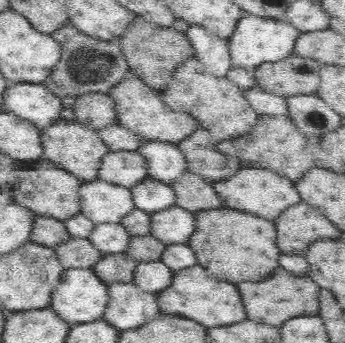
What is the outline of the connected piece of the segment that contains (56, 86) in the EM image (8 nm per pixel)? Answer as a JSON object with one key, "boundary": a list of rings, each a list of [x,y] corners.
{"boundary":[[[71,23],[54,30],[51,36],[62,46],[60,61],[42,82],[50,93],[62,97],[78,97],[86,93],[107,94],[117,83],[130,75],[129,63],[118,41],[93,38],[76,29]]]}

